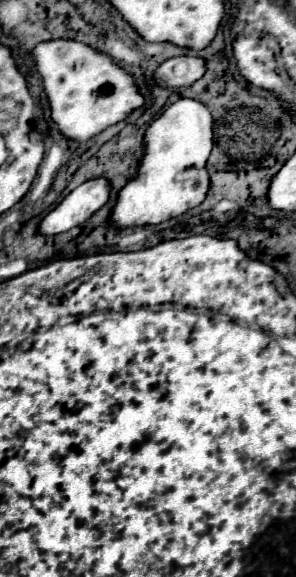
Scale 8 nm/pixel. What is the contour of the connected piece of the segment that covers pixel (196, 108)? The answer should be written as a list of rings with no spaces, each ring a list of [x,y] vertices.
[[[180,98],[150,124],[144,140],[146,152],[138,176],[120,190],[112,210],[112,226],[116,228],[160,224],[180,216],[200,206],[210,190],[206,164],[214,146],[214,120],[202,102]]]

